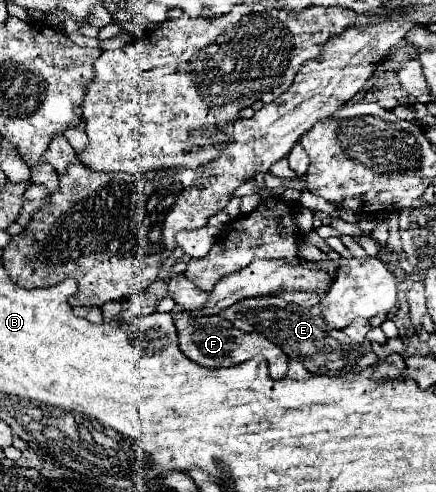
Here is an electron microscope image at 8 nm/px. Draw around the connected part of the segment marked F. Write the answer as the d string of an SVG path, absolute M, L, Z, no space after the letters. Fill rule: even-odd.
M181 310L181 312L171 312L175 326L177 326L177 336L179 336L179 348L187 358L191 358L197 364L203 364L207 368L221 368L221 366L233 366L239 362L245 362L247 358L253 358L255 354L267 356L269 362L269 374L271 378L283 378L287 372L287 356L267 338L263 338L257 332L241 332L231 322L227 322L221 316L199 316L191 310Z

